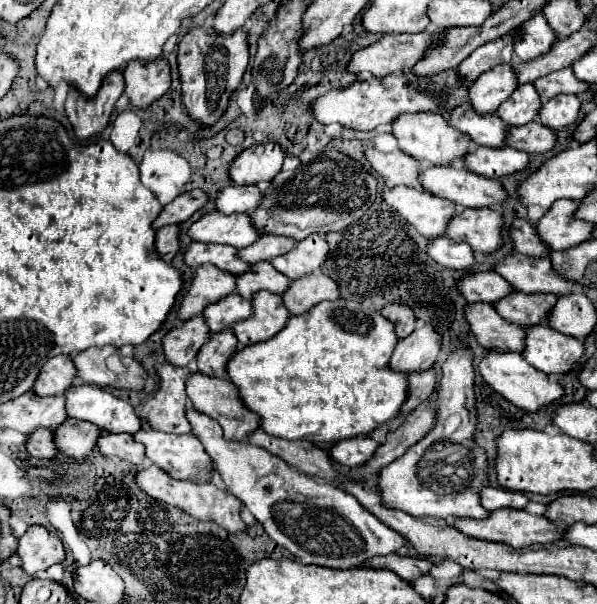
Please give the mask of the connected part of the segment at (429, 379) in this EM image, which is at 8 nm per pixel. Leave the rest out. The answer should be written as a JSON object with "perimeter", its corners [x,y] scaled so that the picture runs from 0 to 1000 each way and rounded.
{"perimeter":[[[712,613],[712,616],[702,616],[702,619],[685,619],[682,666],[675,666],[672,689],[685,685],[688,679],[695,679],[695,672],[712,666],[725,652],[729,636],[732,632],[729,632],[729,616],[725,613]]]}

